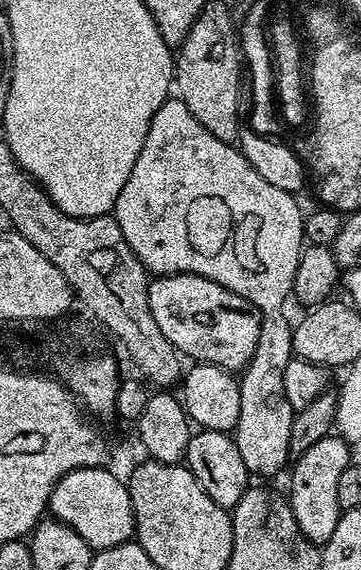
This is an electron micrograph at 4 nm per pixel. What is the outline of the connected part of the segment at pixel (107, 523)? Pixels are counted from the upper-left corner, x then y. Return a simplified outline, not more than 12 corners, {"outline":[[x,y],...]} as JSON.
{"outline":[[76,469],[48,512],[94,550],[134,536],[129,486],[109,470]]}

